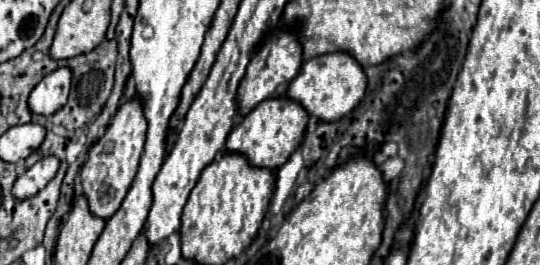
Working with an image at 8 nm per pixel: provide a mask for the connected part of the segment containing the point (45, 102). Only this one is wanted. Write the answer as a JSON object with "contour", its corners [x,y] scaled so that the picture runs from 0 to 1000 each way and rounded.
{"contour":[[[111,253],[93,283],[85,283],[56,351],[56,374],[52,374],[56,419],[70,434],[104,426],[111,404],[122,396],[130,306],[133,306],[133,268],[126,253]]]}

